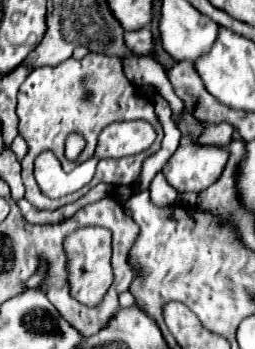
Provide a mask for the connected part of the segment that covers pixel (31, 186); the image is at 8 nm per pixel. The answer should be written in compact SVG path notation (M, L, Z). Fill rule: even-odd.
M89 53L83 59L70 57L57 67L35 69L19 89L17 115L27 115L27 117L19 117L19 135L23 135L23 139L29 145L29 153L21 161L21 175L26 188L25 199L38 209L55 210L68 202L67 198L62 199L62 201L59 201L59 199L53 201L53 199L49 199L41 193L34 177L33 161L41 151L53 151L66 172L73 170L78 164L68 162L64 156L65 137L69 133L77 131L77 133L85 135L85 139L87 139L87 147L77 159L77 162L82 163L93 156L99 133L113 121L143 119L143 121L149 121L157 131L157 139L155 139L153 147L149 147L149 151L123 157L123 159L101 159L99 165L97 165L97 173L91 179L91 183L87 183L83 189L75 191L71 195L72 202L77 201L79 197L83 197L85 191L89 191L97 183L133 185L139 177L141 163L145 161L145 157L155 153L155 149L159 149L159 143L161 143L161 137L163 137L161 125L159 125L159 121L153 113L153 105L145 99L145 95L133 83L127 81L127 77L123 75L121 61L117 57L107 57L103 53ZM87 91L91 93L91 97L83 99L83 95Z

